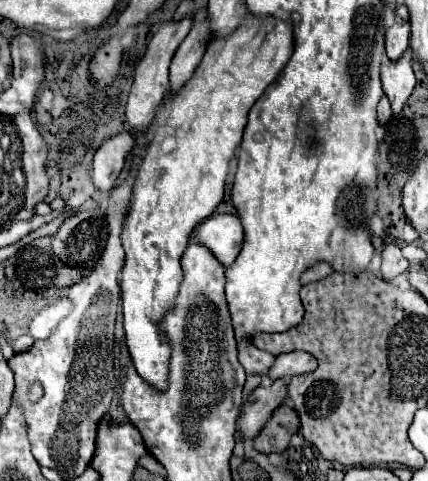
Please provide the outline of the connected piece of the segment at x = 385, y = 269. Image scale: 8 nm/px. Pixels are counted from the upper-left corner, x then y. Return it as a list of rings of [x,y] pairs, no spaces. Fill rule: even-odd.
[[[390,243],[382,251],[382,279],[392,281],[396,275],[404,273],[408,267],[408,261],[402,257],[400,247],[396,243]]]

